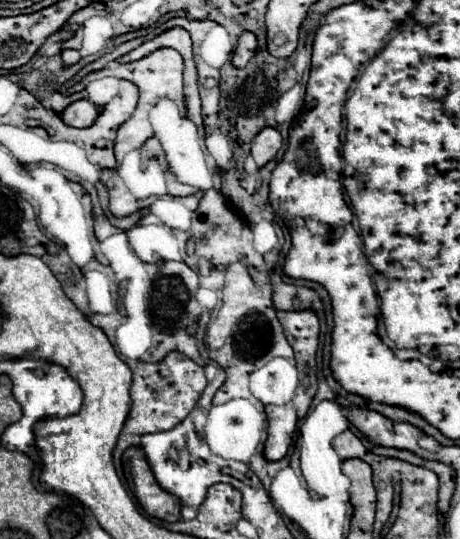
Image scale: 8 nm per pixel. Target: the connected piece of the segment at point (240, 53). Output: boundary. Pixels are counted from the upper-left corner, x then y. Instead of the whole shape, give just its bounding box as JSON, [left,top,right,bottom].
[233,32,257,68]

